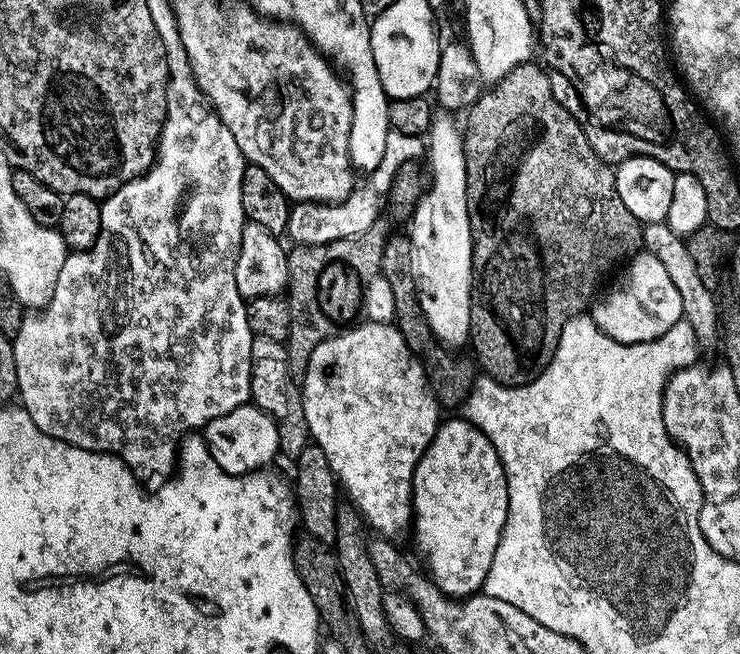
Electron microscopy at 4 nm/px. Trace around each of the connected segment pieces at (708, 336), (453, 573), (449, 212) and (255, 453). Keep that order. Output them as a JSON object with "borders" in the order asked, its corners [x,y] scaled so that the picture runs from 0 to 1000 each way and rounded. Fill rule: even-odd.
{"borders":[[[[901,339],[869,344],[868,353],[870,356],[869,384],[884,388],[884,394],[895,401],[900,419],[905,419],[905,427],[911,430],[916,451],[922,456],[924,488],[932,492],[942,521],[947,528],[962,526],[966,520],[969,524],[976,514],[976,477],[968,472],[969,448],[949,433],[949,425],[943,419],[943,407],[938,394],[932,394],[932,382],[926,362],[911,358],[911,352],[905,352]]],[[[618,639],[618,642],[601,641],[596,647],[595,653],[589,656],[589,668],[584,671],[581,682],[570,694],[566,706],[562,708],[559,731],[557,732],[557,786],[554,813],[555,818],[562,818],[562,844],[573,855],[574,864],[572,862],[572,867],[576,870],[577,879],[582,881],[585,890],[603,910],[612,914],[631,914],[647,907],[657,890],[662,859],[668,859],[668,841],[673,841],[673,829],[678,823],[678,810],[684,804],[684,792],[686,791],[686,732],[681,723],[678,706],[673,700],[673,688],[668,688],[662,670],[657,670],[657,664],[651,664],[651,657],[646,657],[626,639]]],[[[591,176],[576,209],[576,246],[584,261],[584,283],[577,283],[561,313],[557,330],[557,424],[562,433],[562,454],[570,468],[570,480],[589,518],[607,535],[618,535],[634,524],[638,512],[635,474],[638,472],[638,353],[630,315],[630,242],[623,191],[616,191],[605,177]]],[[[341,615],[311,627],[311,633],[300,633],[300,639],[289,639],[273,656],[273,665],[295,713],[312,728],[361,717],[378,691],[378,656],[372,642]]]]}

